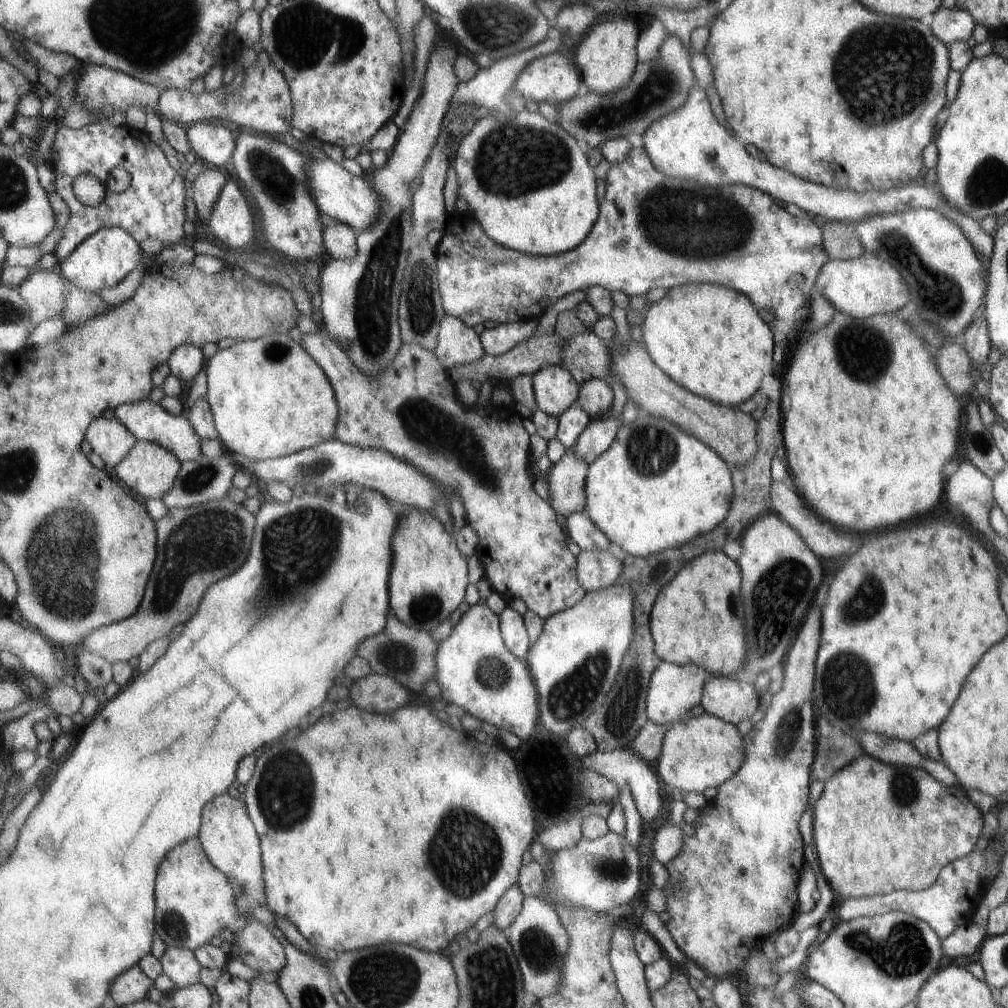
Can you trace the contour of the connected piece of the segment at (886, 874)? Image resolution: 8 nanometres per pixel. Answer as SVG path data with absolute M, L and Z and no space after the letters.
M868 753L855 758L850 764L834 773L824 785L820 798L813 804L813 833L815 850L820 861L820 868L834 893L841 894L844 899L861 899L876 895L887 895L894 891L923 891L930 888L938 878L940 871L952 861L968 856L975 848L978 836L984 826L983 813L973 805L961 786L945 785L932 778L922 767L891 765Z

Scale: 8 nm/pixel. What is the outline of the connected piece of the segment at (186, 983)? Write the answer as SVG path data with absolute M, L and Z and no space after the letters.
M169 947L161 959L165 973L180 988L183 989L201 982L201 972L204 970L204 966L191 948Z

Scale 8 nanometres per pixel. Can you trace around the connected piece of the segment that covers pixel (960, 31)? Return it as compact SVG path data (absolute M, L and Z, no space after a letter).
M940 7L933 15L930 30L947 47L953 42L967 41L972 36L976 24L968 11Z

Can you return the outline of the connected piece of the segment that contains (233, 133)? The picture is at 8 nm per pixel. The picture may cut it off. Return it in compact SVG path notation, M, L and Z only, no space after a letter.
M202 121L191 127L187 126L187 136L196 156L206 165L223 169L234 158L238 131L231 124L227 123L222 127Z

